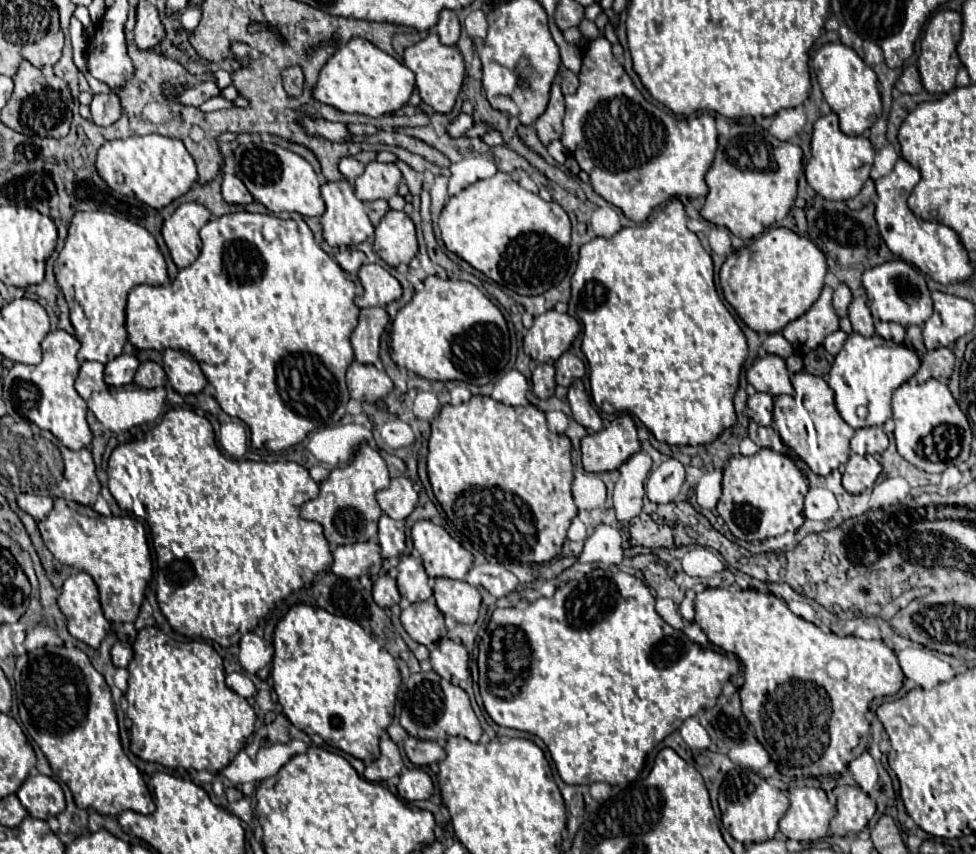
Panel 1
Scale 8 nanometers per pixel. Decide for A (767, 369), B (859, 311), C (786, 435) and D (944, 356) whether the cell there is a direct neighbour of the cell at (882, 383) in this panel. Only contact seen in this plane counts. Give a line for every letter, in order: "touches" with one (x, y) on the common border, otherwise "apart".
A: apart
B: touches (863, 335)
C: touches (837, 409)
D: touches (919, 366)

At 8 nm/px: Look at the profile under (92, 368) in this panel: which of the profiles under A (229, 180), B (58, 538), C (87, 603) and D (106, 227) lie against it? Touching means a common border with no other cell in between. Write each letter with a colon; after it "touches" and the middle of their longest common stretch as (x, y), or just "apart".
A: apart
B: apart
C: apart
D: touches (93, 360)

